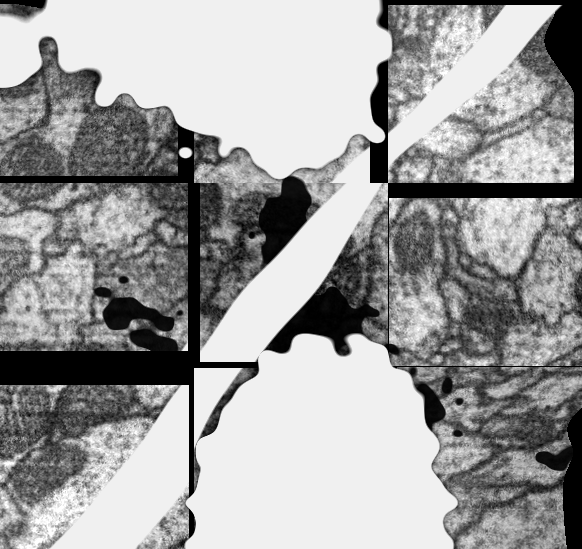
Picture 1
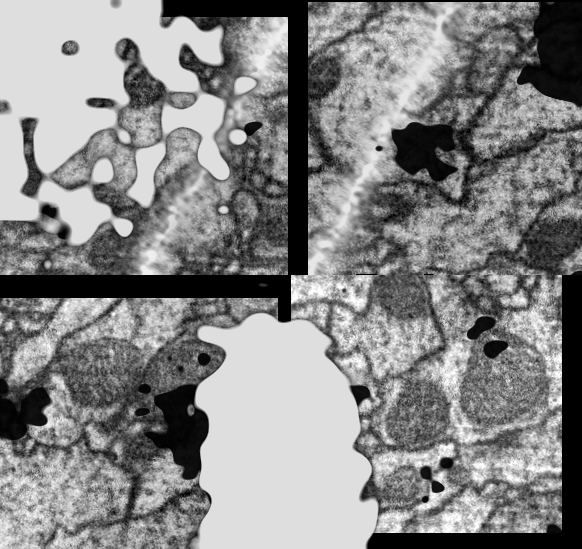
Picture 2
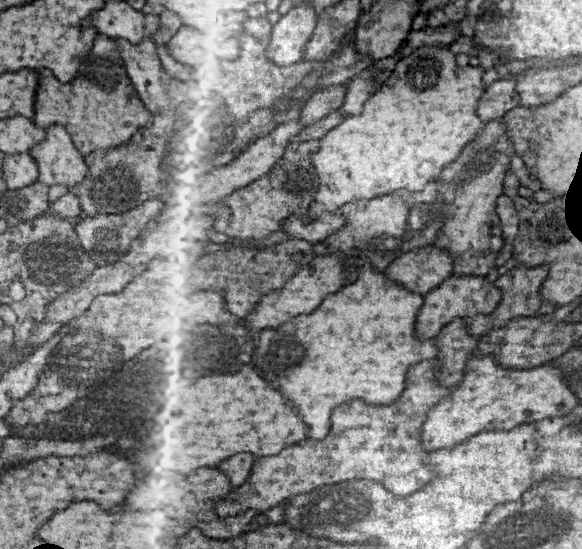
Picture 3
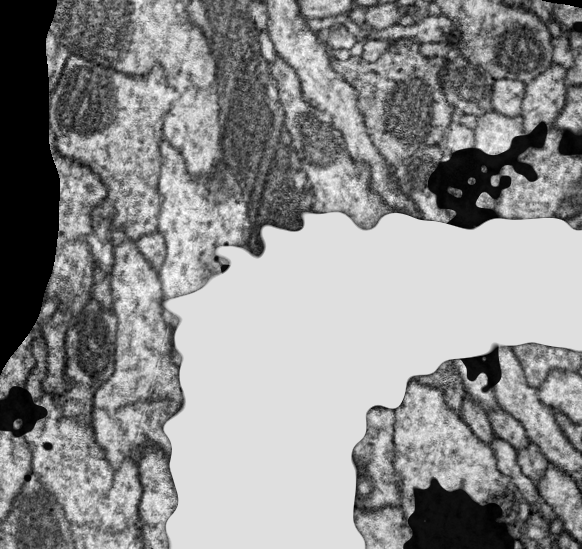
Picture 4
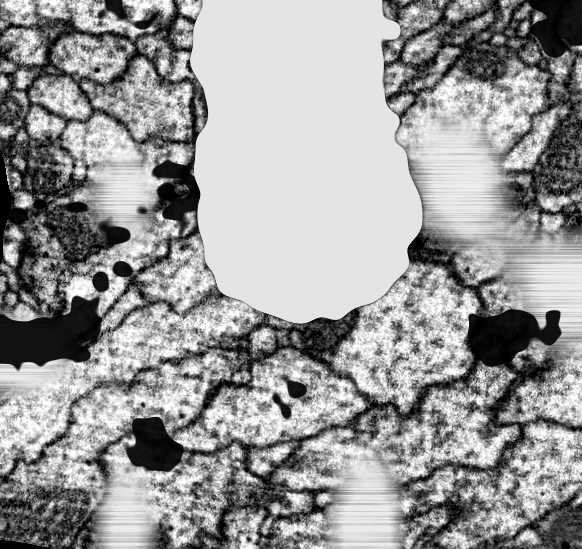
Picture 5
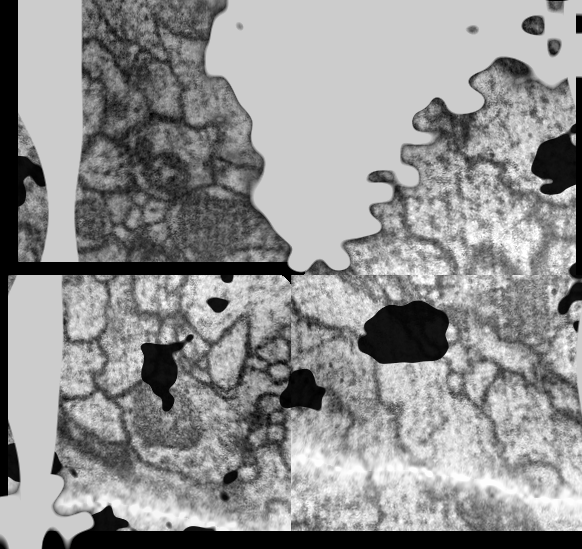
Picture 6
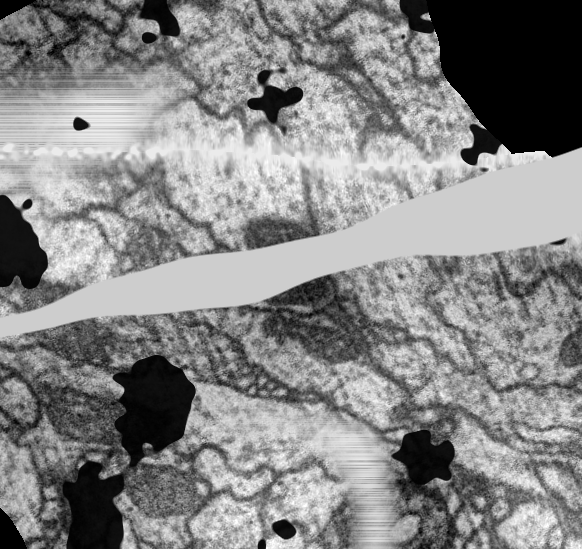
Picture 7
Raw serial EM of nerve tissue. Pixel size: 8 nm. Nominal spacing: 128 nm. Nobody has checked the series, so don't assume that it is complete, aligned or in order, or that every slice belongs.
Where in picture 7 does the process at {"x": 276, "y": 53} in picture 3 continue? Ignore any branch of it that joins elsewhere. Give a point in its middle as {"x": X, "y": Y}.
{"x": 13, "y": 394}

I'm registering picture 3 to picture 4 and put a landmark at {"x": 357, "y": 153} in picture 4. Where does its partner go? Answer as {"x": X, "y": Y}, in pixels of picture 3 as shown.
{"x": 107, "y": 304}

